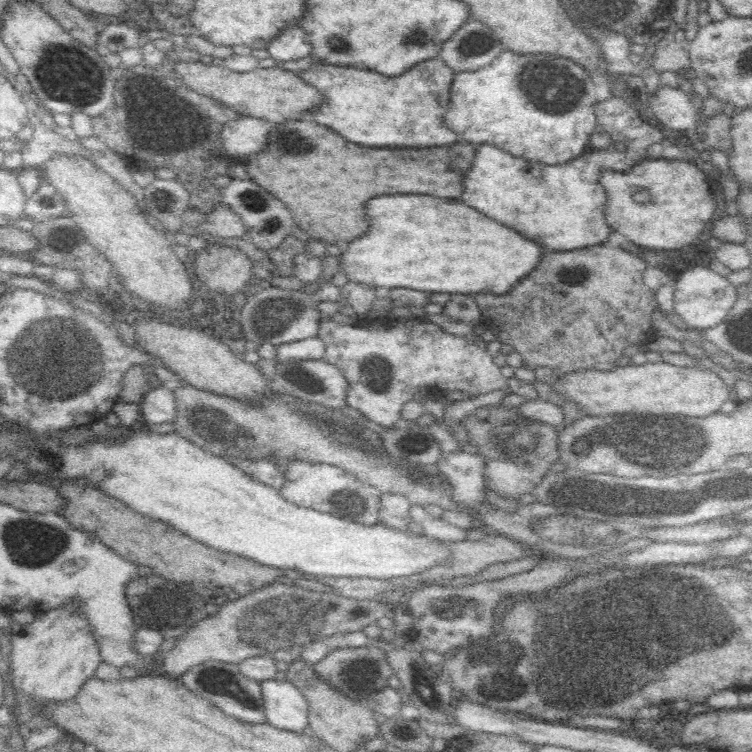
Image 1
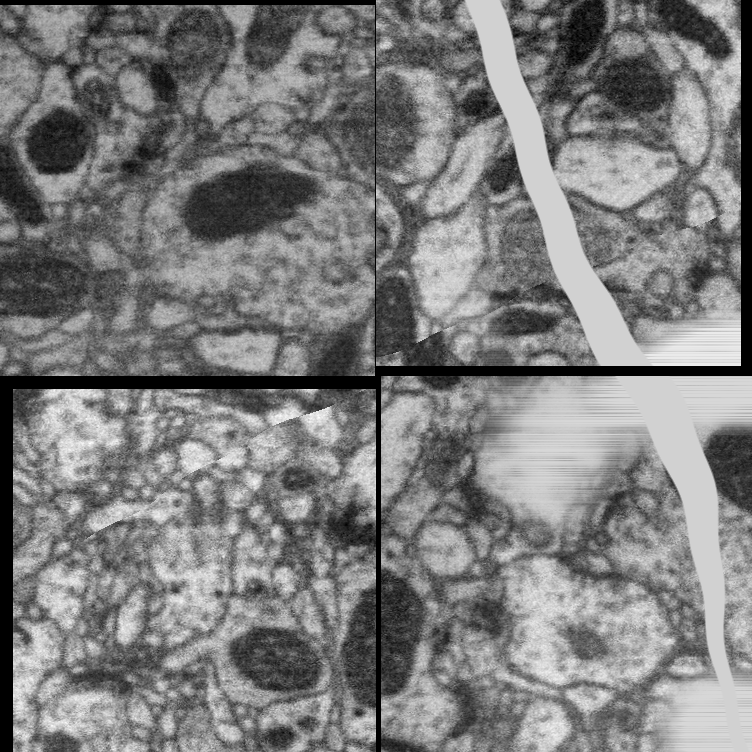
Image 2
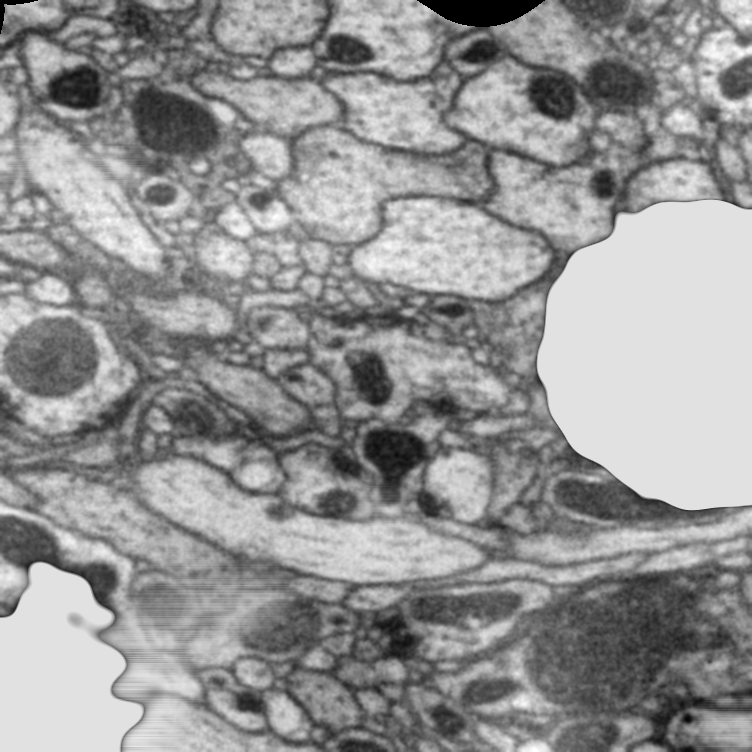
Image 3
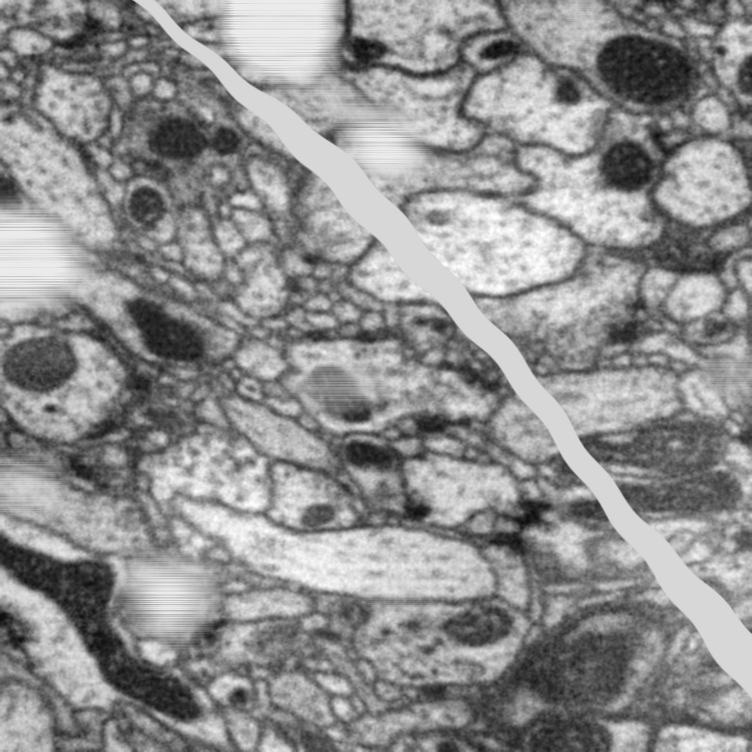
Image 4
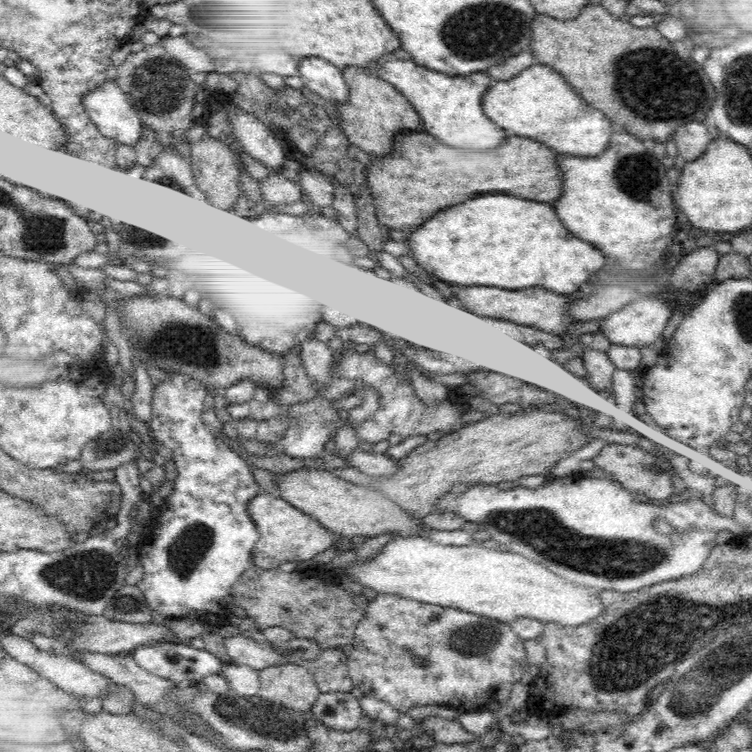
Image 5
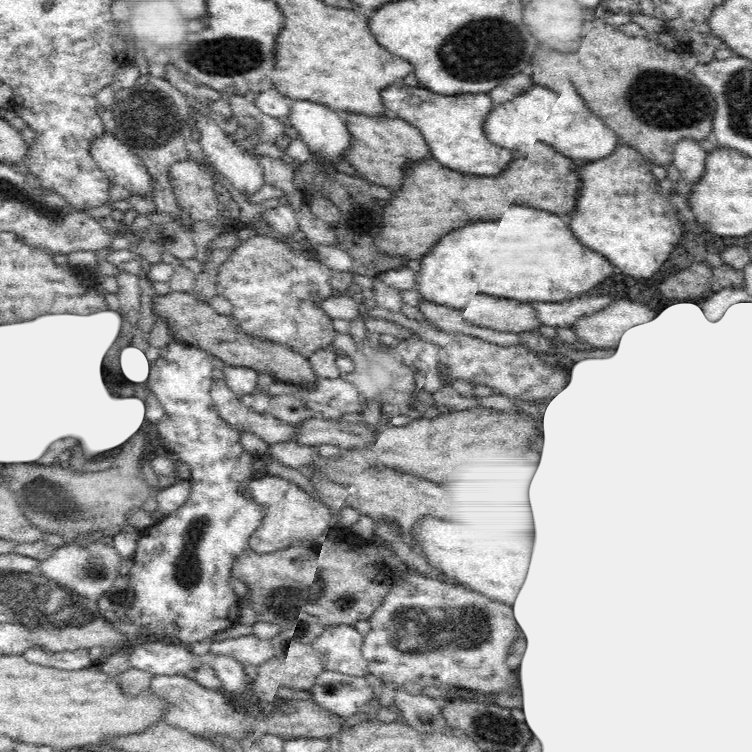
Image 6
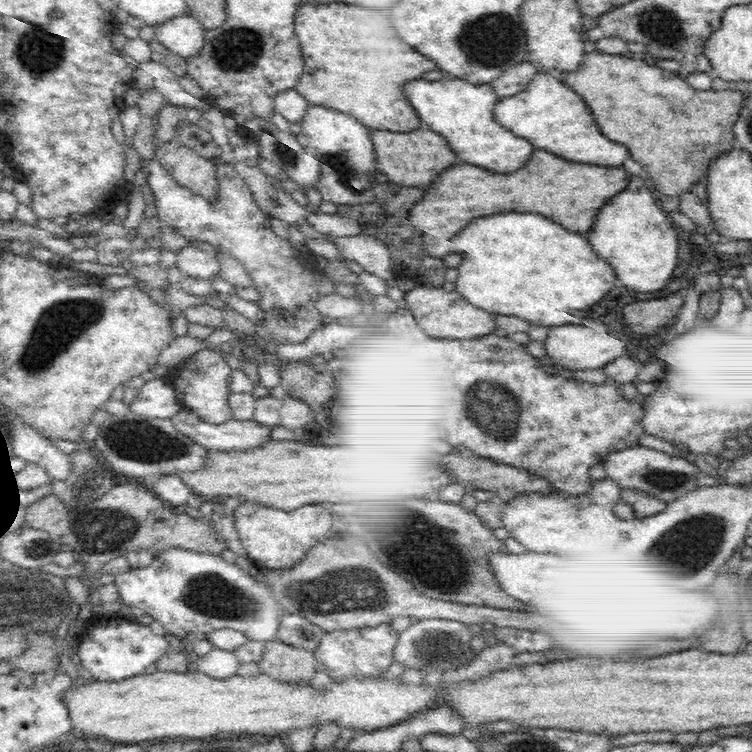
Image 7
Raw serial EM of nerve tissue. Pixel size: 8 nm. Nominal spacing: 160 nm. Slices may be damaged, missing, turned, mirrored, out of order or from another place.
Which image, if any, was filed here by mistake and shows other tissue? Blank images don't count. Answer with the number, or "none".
2

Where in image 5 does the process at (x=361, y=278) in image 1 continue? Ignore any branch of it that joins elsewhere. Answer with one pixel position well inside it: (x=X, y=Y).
(x=498, y=241)

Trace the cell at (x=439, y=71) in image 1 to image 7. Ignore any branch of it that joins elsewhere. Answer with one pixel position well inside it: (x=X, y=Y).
(x=463, y=113)

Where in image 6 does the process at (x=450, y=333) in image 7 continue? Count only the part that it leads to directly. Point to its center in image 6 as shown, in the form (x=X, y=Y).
(x=486, y=311)

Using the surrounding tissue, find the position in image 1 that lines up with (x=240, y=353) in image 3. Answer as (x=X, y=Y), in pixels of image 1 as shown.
(x=240, y=353)

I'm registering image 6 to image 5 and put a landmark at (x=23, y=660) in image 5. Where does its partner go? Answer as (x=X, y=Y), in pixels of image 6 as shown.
(x=25, y=656)

